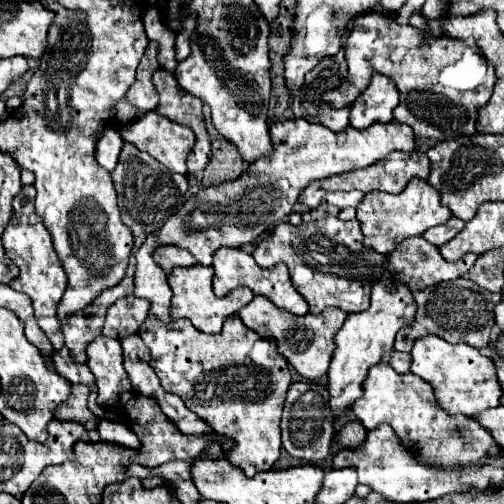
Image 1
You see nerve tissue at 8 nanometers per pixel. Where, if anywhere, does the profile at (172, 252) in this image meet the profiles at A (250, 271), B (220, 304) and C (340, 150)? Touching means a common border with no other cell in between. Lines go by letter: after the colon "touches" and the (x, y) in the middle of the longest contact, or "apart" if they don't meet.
A: apart
B: touches (182, 266)
C: touches (174, 245)

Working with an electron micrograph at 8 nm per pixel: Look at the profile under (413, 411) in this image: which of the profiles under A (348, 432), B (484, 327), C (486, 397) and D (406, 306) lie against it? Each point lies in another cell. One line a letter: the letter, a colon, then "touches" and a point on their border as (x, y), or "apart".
A: touches (362, 425)
B: apart
C: touches (436, 398)
D: touches (364, 382)

